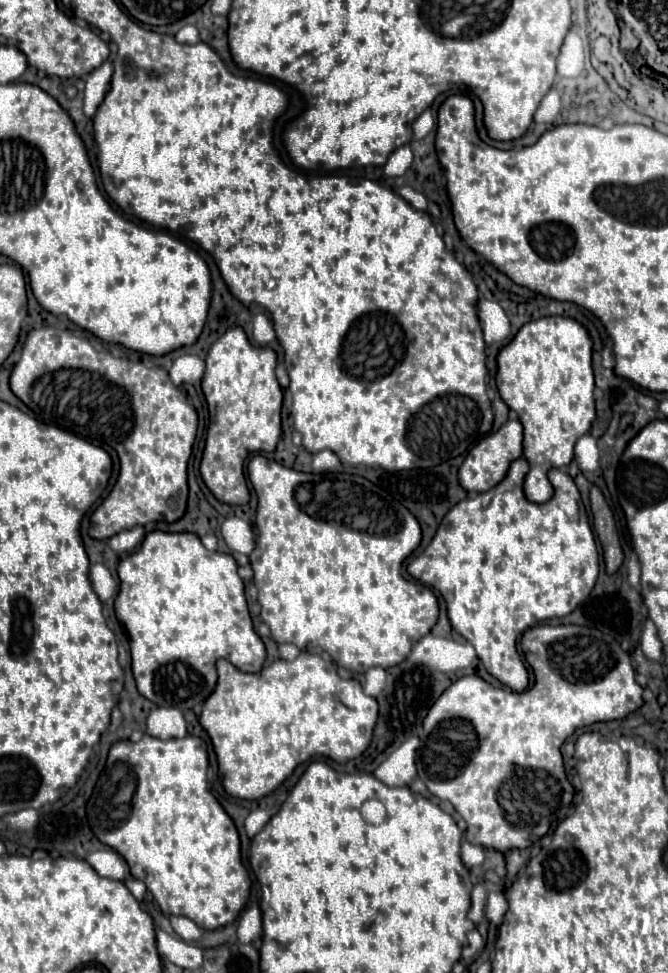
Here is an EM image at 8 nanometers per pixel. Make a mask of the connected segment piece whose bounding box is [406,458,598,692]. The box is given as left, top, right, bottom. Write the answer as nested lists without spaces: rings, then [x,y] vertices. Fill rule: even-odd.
[[[518,458],[510,464],[504,480],[492,490],[460,500],[442,518],[426,550],[406,568],[414,580],[428,584],[444,596],[452,628],[474,646],[484,668],[514,692],[522,692],[528,686],[528,672],[516,652],[516,640],[520,634],[542,620],[570,614],[590,594],[598,576],[598,550],[594,534],[586,512],[578,506],[580,494],[572,478],[566,472],[552,468],[548,478],[554,486],[554,496],[544,504],[534,504],[526,500],[522,492],[526,472],[528,462]]]

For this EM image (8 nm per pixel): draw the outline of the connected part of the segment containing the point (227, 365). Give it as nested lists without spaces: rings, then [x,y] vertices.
[[[230,328],[206,356],[202,392],[208,402],[210,426],[200,474],[208,490],[226,504],[246,504],[250,492],[244,478],[244,462],[256,452],[274,452],[280,440],[282,390],[276,380],[276,354],[272,348],[252,346],[244,330]]]

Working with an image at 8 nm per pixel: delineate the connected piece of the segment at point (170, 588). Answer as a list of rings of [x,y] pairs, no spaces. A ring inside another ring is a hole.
[[[152,530],[146,534],[146,538],[142,540],[142,544],[130,552],[128,556],[120,558],[118,564],[118,578],[120,578],[120,592],[114,600],[114,612],[116,618],[124,624],[128,636],[130,636],[130,654],[132,654],[132,674],[138,686],[138,692],[148,698],[150,702],[154,702],[156,706],[176,706],[178,710],[194,710],[198,708],[214,690],[216,686],[216,676],[214,676],[214,662],[218,658],[226,658],[228,662],[232,662],[238,670],[242,672],[258,672],[262,668],[262,662],[266,658],[266,650],[264,644],[260,640],[260,636],[254,632],[250,614],[248,614],[248,606],[246,606],[246,598],[244,598],[244,584],[242,578],[238,576],[238,566],[236,560],[230,554],[220,554],[220,552],[210,552],[202,546],[200,538],[196,534],[190,532],[162,532],[162,530]]]

